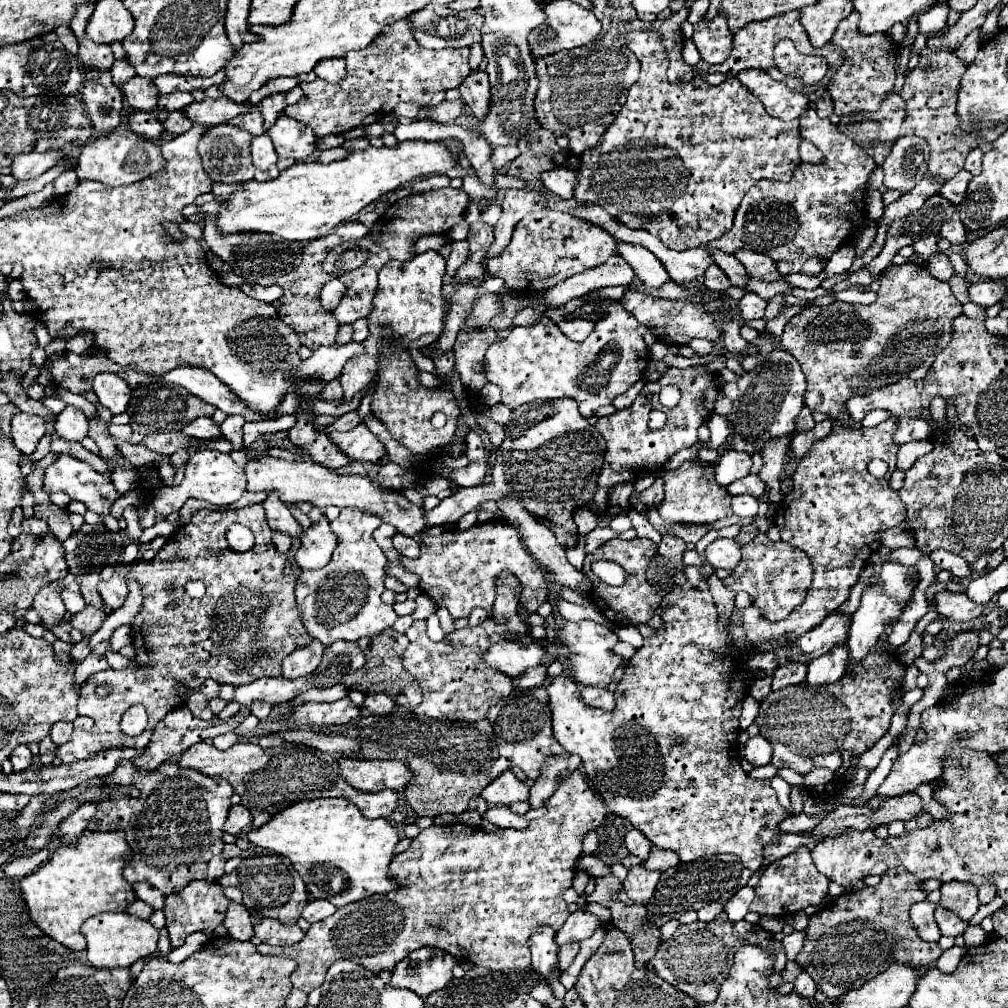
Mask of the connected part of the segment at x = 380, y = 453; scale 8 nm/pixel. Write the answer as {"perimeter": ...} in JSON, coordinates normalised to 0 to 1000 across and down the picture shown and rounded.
{"perimeter":[[[356,421],[346,429],[326,429],[330,440],[348,456],[384,460],[386,454],[382,450],[382,442],[374,437],[372,431],[364,427],[364,423]]]}

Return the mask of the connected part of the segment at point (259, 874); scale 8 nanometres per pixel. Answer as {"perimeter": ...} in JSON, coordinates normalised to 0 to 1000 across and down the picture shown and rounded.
{"perimeter":[[[275,847],[239,853],[233,865],[217,871],[217,877],[237,881],[241,885],[241,899],[245,903],[253,903],[263,911],[273,911],[279,917],[293,917],[299,911],[299,905],[307,893],[307,885],[303,883],[303,877],[293,863],[281,863],[277,867]]]}

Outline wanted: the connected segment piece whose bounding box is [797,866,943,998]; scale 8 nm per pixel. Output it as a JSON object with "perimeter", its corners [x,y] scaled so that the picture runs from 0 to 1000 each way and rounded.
{"perimeter":[[[890,859],[880,863],[870,879],[838,885],[820,895],[801,919],[791,956],[822,990],[832,990],[834,986],[856,978],[884,956],[898,956],[908,962],[928,956],[936,942],[930,937],[916,935],[902,913],[902,901],[920,891],[920,885],[914,879],[916,873]]]}

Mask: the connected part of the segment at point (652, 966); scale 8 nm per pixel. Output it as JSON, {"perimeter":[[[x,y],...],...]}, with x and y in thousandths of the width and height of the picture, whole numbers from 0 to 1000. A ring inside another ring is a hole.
{"perimeter":[[[715,905],[707,915],[691,913],[688,917],[676,917],[670,927],[652,940],[652,946],[642,954],[640,960],[662,972],[666,978],[672,978],[672,982],[684,986],[688,992],[707,994],[711,990],[713,978],[723,966],[723,960],[727,956],[727,944],[735,938],[735,935],[755,935],[755,938],[769,946],[769,962],[775,964],[779,960],[781,950],[775,935],[771,935],[753,917],[743,917],[739,913],[725,917],[719,905]]]}

